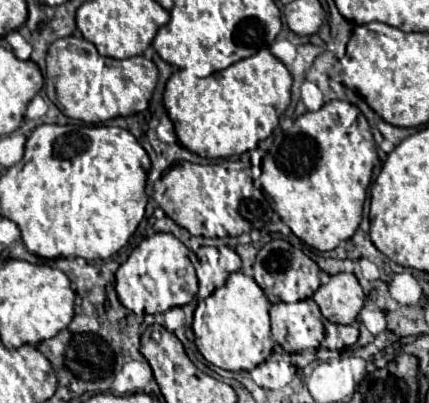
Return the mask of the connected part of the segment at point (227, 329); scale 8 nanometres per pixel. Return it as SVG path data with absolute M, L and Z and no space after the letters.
M242 272L230 274L222 288L214 290L206 300L198 301L192 323L196 348L210 364L218 368L232 372L256 368L270 356L274 346L270 336L268 306L270 302L266 294L260 290L260 286L256 286L252 276Z

